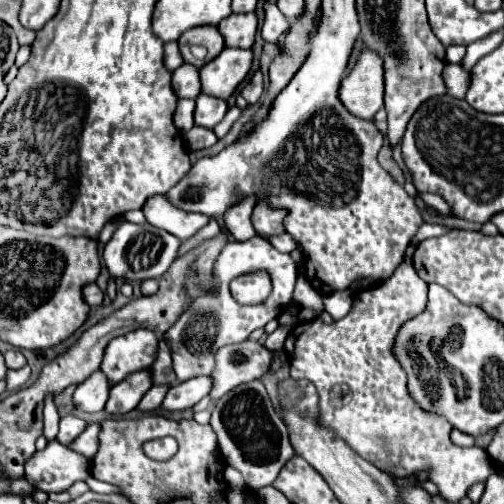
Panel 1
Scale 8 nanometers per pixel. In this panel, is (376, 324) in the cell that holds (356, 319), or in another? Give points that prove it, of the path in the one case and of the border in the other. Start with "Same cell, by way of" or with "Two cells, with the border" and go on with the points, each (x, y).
Same cell, by way of (366, 320)

